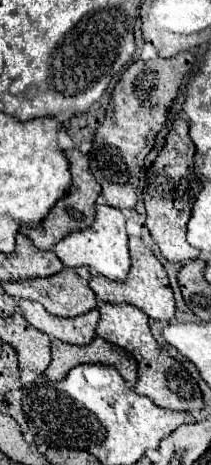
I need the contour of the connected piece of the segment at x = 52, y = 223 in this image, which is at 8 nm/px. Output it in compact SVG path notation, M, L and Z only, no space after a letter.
M70 148L70 150L66 150L66 158L70 162L70 174L72 174L72 184L70 184L68 192L64 194L62 200L58 200L58 204L54 204L54 208L38 224L38 228L24 226L20 230L24 236L28 236L34 242L34 246L38 250L50 250L56 242L65 237L64 234L82 230L84 226L90 226L90 222L94 220L94 204L96 204L96 198L100 196L101 186L94 180L94 176L88 172L88 158L84 154L80 154L76 148Z

